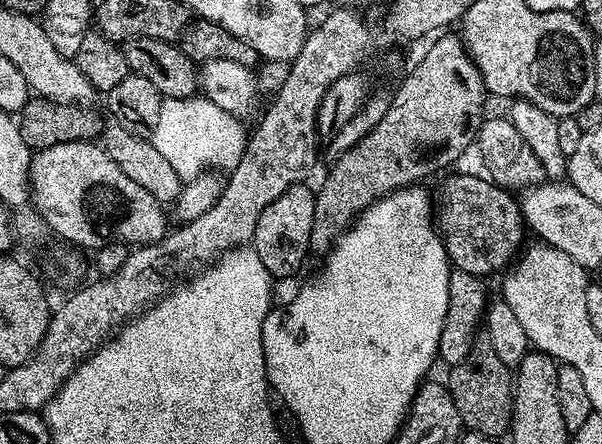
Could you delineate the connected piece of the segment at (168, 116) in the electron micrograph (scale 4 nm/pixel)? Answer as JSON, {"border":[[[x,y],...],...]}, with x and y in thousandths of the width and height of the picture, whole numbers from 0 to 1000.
{"border":[[[337,214],[302,223],[281,218],[269,232],[269,259],[249,315],[301,403],[324,403],[342,385],[337,381],[384,385],[390,378],[415,311],[409,291],[405,300],[405,279],[400,266],[382,259]]]}

